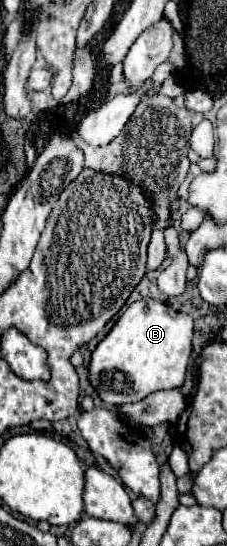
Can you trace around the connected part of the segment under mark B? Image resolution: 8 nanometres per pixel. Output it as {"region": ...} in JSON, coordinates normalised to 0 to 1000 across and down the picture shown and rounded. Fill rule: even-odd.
{"region":[[[683,548],[577,555],[401,647],[392,701],[471,742],[595,738],[709,712],[806,705],[841,650],[850,584]]]}

